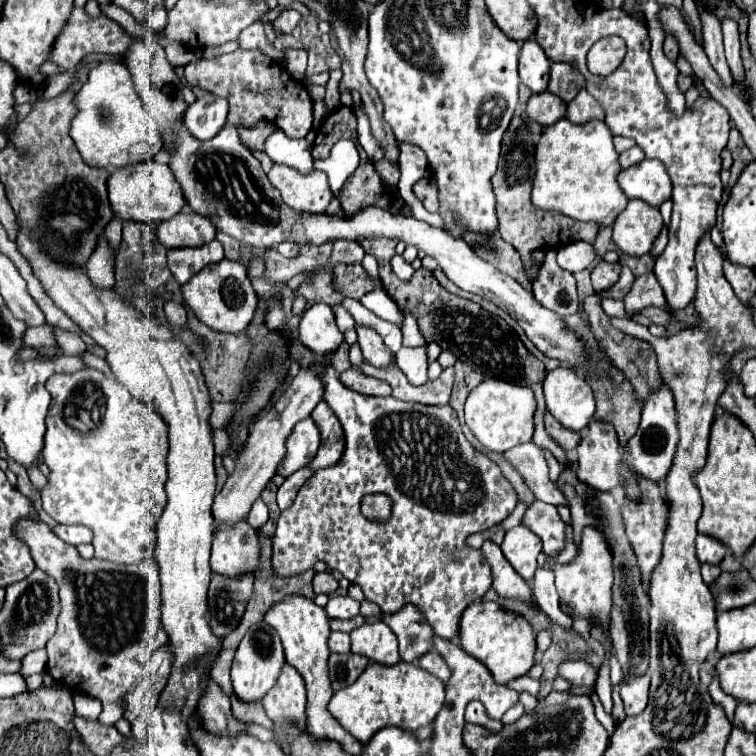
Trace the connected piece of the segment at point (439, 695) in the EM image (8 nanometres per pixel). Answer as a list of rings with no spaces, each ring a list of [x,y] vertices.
[[[399,662],[395,666],[385,664],[369,664],[365,672],[351,686],[333,694],[329,702],[329,712],[341,722],[341,726],[357,738],[361,744],[369,742],[371,736],[385,728],[397,726],[409,732],[419,730],[435,720],[445,700],[445,684],[431,676],[417,664]]]

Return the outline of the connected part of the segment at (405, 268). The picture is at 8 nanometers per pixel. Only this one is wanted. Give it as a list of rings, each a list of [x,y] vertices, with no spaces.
[[[393,256],[393,260],[391,260],[391,266],[393,266],[393,272],[401,278],[401,280],[409,280],[411,276],[413,276],[413,268],[411,268],[411,264],[407,264],[401,256]]]

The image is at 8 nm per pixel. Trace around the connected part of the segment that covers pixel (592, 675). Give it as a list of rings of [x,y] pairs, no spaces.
[[[571,660],[559,666],[559,676],[577,686],[591,686],[597,680],[597,668],[585,660]]]

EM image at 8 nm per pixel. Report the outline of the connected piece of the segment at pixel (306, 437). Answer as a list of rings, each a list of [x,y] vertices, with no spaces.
[[[313,418],[301,420],[293,428],[291,438],[287,440],[287,456],[279,464],[277,474],[287,478],[293,472],[297,472],[299,468],[307,466],[315,458],[319,444],[321,444],[321,432],[319,432],[315,420]]]

